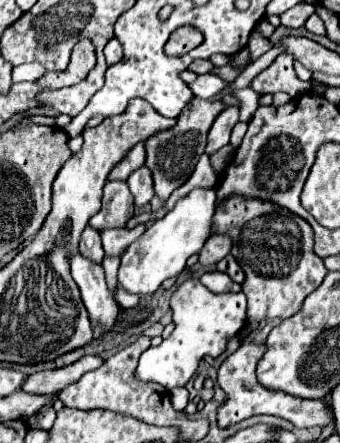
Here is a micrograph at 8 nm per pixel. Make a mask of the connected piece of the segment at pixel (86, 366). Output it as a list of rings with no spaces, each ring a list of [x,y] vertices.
[[[85,355],[73,365],[29,375],[21,389],[25,393],[35,393],[35,395],[53,395],[53,393],[59,393],[61,389],[65,389],[67,385],[79,381],[85,373],[89,373],[101,365],[103,365],[103,361],[99,357]]]

